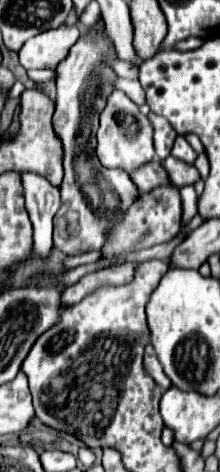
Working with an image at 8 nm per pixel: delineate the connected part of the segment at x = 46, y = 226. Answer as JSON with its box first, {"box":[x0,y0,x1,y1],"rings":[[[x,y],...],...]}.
{"box":[22,173,60,259],"rings":[[[22,173],[26,191],[26,209],[34,225],[34,253],[40,259],[48,259],[52,253],[52,219],[60,209],[60,191],[44,177],[34,173]]]}

